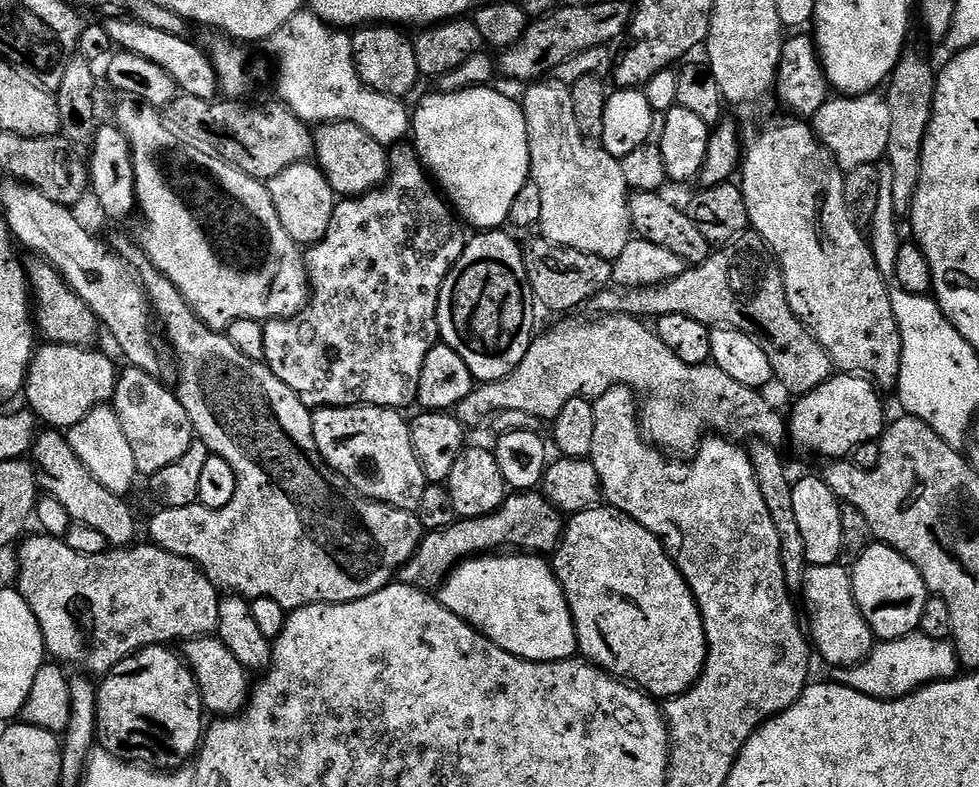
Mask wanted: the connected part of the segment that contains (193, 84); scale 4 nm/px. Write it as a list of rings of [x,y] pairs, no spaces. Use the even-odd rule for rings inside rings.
[[[121,14],[103,21],[106,34],[110,34],[110,42],[121,52],[138,54],[138,58],[146,58],[146,62],[154,62],[154,66],[162,66],[170,78],[174,78],[177,89],[183,95],[212,100],[218,92],[218,81],[213,65],[200,57],[200,52],[190,40],[174,34],[166,34],[166,30],[157,30],[154,26],[146,26],[140,20],[133,20]]]

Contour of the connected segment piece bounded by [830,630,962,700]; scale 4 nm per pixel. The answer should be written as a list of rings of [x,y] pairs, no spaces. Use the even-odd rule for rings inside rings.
[[[919,630],[897,640],[885,640],[873,647],[872,653],[860,664],[851,668],[831,669],[831,683],[845,684],[858,690],[858,694],[873,696],[879,700],[897,700],[939,680],[950,680],[961,671],[960,659],[956,657],[955,644],[945,640],[928,638]]]

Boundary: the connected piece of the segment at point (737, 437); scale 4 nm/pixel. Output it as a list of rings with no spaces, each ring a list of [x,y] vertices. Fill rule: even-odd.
[[[619,314],[601,315],[599,318],[592,318],[596,320],[586,321],[585,324],[568,319],[572,318],[561,319],[564,321],[554,325],[549,332],[544,332],[541,336],[539,333],[526,350],[526,358],[522,358],[520,365],[509,376],[496,380],[493,384],[481,383],[473,387],[472,393],[462,398],[462,402],[454,409],[454,414],[461,424],[471,426],[480,424],[483,420],[485,423],[492,415],[502,410],[522,410],[522,414],[534,414],[541,422],[551,422],[560,413],[562,406],[566,406],[566,402],[579,396],[595,398],[606,394],[606,390],[623,386],[635,390],[642,397],[642,411],[638,419],[643,439],[669,458],[691,457],[700,447],[706,434],[719,434],[733,442],[748,442],[755,438],[773,446],[779,445],[780,439],[785,439],[785,417],[780,417],[760,397],[763,395],[757,389],[742,386],[742,382],[734,382],[734,378],[722,374],[722,370],[718,370],[711,362],[682,362],[656,337],[655,331],[649,325],[648,328],[644,325],[647,323],[643,319]]]

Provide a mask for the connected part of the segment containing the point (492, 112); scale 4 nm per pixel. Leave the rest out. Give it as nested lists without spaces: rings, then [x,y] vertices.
[[[495,87],[467,88],[461,92],[433,90],[420,100],[411,113],[411,139],[421,164],[437,189],[446,197],[455,215],[465,225],[473,224],[476,230],[500,230],[508,224],[510,206],[518,198],[518,190],[530,183],[532,159],[528,153],[528,127],[524,111],[508,96],[495,92]]]

